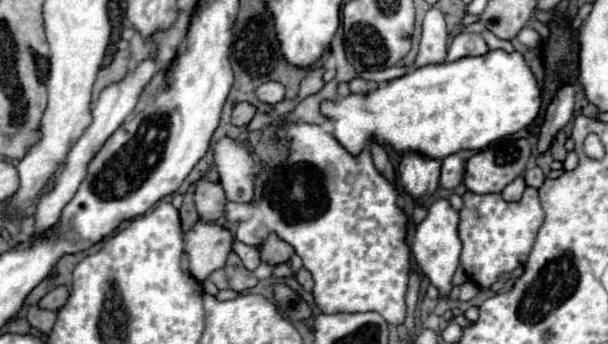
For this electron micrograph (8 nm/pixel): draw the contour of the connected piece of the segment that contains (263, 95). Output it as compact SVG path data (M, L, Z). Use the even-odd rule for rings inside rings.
M275 81L263 83L263 85L259 85L259 87L255 89L255 97L257 97L259 101L263 101L263 103L275 105L275 103L279 103L279 101L285 99L285 87L283 87L281 83L275 83Z

